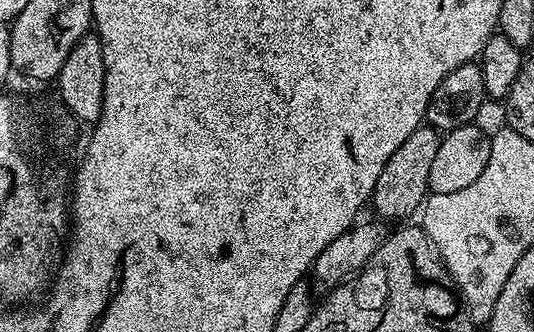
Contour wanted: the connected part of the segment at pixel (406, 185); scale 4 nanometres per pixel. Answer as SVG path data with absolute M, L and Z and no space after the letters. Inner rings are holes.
M428 124L418 126L415 132L411 132L411 136L407 136L407 140L403 140L403 144L399 144L399 148L395 148L395 153L391 155L391 160L387 160L387 165L383 168L383 172L379 172L379 180L373 189L371 206L377 209L378 219L389 220L385 218L405 218L408 214L413 214L422 209L423 203L429 194L429 177L431 176L431 163L435 160L435 152L439 148L442 135L434 130Z

